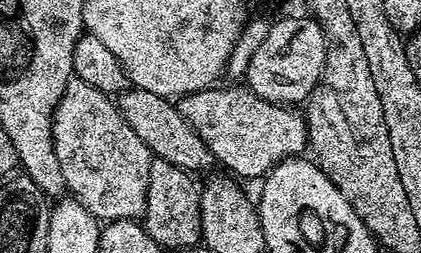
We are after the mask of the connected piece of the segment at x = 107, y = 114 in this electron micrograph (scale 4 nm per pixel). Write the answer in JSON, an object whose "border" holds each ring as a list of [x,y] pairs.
{"border":[[[71,77],[60,97],[58,108],[54,110],[54,148],[69,194],[78,199],[84,209],[88,209],[88,213],[92,213],[100,221],[138,221],[143,218],[152,156],[144,141],[140,141],[136,133],[132,133],[132,125],[124,121],[124,117],[118,112],[117,102],[109,94]]]}

